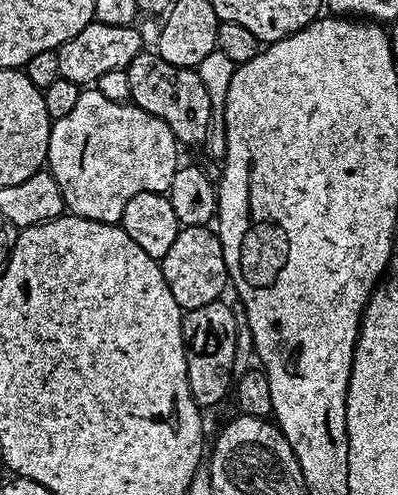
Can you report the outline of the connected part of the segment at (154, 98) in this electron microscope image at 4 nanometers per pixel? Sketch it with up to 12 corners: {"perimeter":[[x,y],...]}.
{"perimeter":[[142,52],[125,71],[133,105],[182,147],[200,147],[211,99],[196,69]]}

